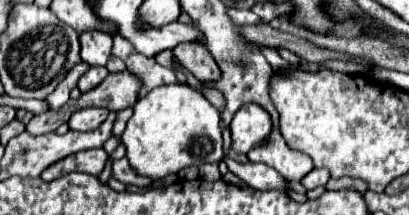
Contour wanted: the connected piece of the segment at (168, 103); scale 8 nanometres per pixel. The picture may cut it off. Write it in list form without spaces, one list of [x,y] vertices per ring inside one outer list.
[[[187,83],[161,85],[149,91],[135,103],[135,113],[127,121],[127,129],[121,135],[127,147],[127,159],[131,167],[145,177],[161,179],[177,173],[183,167],[221,161],[221,117],[219,111]]]

